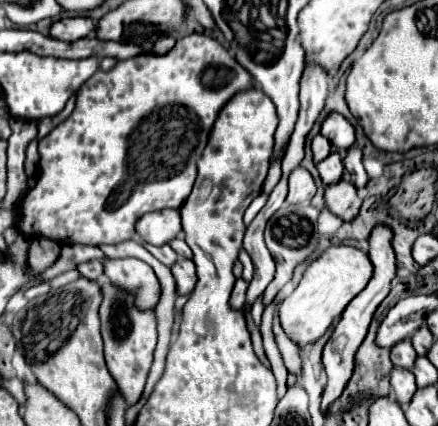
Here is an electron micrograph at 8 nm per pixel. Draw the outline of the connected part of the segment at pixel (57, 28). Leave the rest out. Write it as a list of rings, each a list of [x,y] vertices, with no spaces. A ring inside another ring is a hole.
[[[63,18],[57,20],[51,26],[51,36],[63,42],[75,42],[79,38],[87,38],[95,32],[95,20],[93,18]]]

